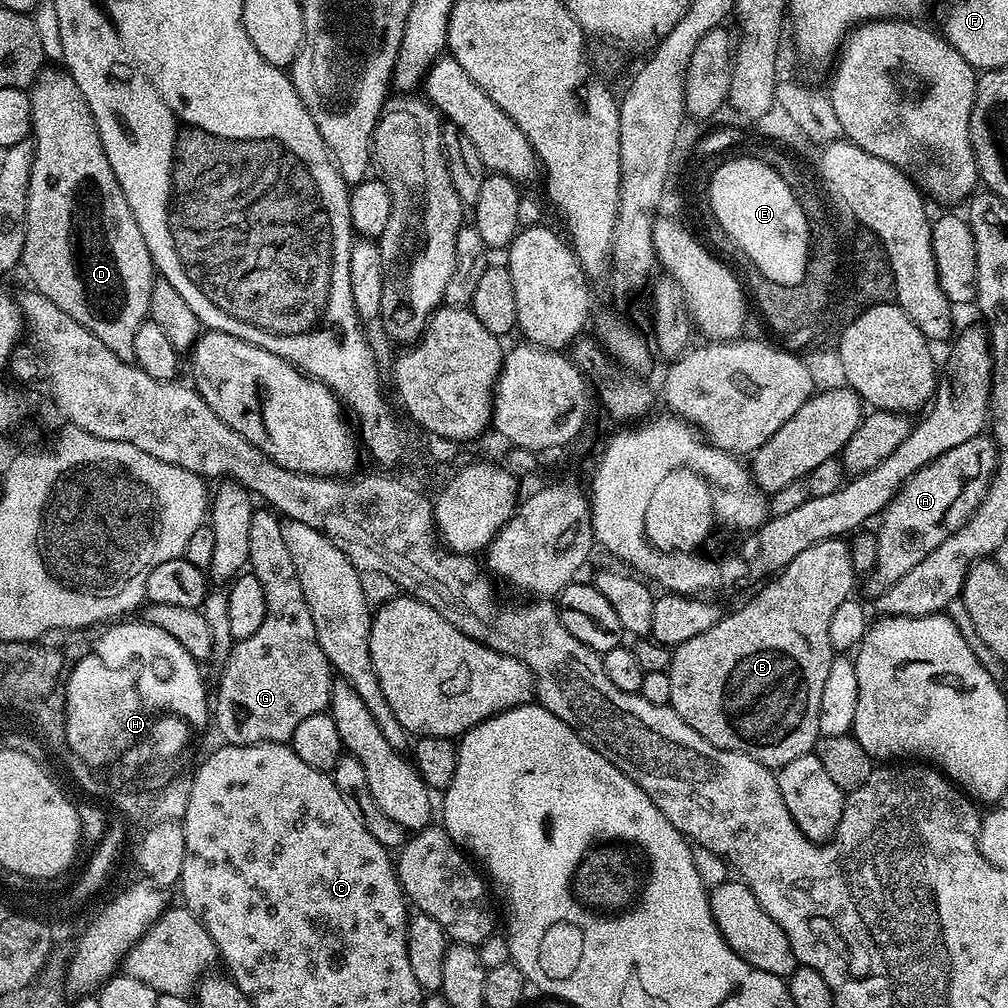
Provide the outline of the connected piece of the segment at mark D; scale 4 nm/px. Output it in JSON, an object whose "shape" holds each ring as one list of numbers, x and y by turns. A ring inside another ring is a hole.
{"shape":[[45,66,32,83,30,89,32,98,32,135,36,149,34,150,34,166,30,170,28,183,28,221,26,222,26,246,22,250,22,272,28,275,28,280,35,291,40,292,58,310,66,310,79,324,86,326,90,334,94,334,118,358,125,362,134,361,134,334,138,334,138,326,143,320,149,319,148,307,150,294,154,283,154,265,150,258,150,250,146,246,146,238,142,238,142,230,138,230,138,222,134,222,134,214,122,194,122,186,118,186,118,178,114,178,114,170,110,170,110,162,106,158,106,150,102,146,102,138,98,134,98,126,94,114,90,110,90,102,86,102,82,90,78,90,78,82,63,67]]}

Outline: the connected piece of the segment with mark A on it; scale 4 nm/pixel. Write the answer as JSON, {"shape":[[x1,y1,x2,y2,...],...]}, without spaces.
{"shape":[[981,434,970,438,970,442,962,442,962,446,954,446,954,450,946,450,946,454,922,466,900,487,896,497,890,501,879,517,880,529,876,528,874,532,877,538,877,560,868,580,872,580,868,584,872,594,879,593,894,582,898,582,902,574,910,574,910,570,914,570,914,566,918,566,918,562,922,562,926,554,930,554,930,550,938,550,938,546,942,546,942,542,946,542,950,534,954,534,972,517,986,494,988,484,992,481,997,455,996,444,991,435]]}

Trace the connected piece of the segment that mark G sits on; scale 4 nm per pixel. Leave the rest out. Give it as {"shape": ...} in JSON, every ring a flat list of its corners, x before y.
{"shape":[[267,506,257,507,250,518,250,550,247,567,258,578,258,582,262,582,262,590,266,594,266,618,262,618,262,626,258,626,258,630,254,630,250,638,235,641,232,651,223,661,224,673,220,676,220,689,216,692,216,698,214,694,214,724,216,720,217,730,225,736,223,739,229,744,282,744,291,741,298,722,310,718,310,714,318,714,327,709,334,683,334,673,326,654,322,654,322,646,318,646,318,634,314,634,314,618,310,618,310,606,306,606,306,594,302,594,302,582,298,582,298,570,294,570,290,550,286,550,286,541,282,539,281,517]]}

